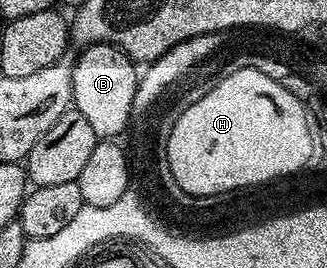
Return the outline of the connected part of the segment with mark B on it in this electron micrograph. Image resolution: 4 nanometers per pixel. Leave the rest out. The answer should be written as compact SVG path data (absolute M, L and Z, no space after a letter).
M96 42L93 46L85 47L79 54L82 55L73 59L73 109L87 118L88 124L92 124L92 132L96 132L99 139L117 139L117 134L124 133L126 125L132 122L132 102L140 77L139 67L123 50L107 42Z

